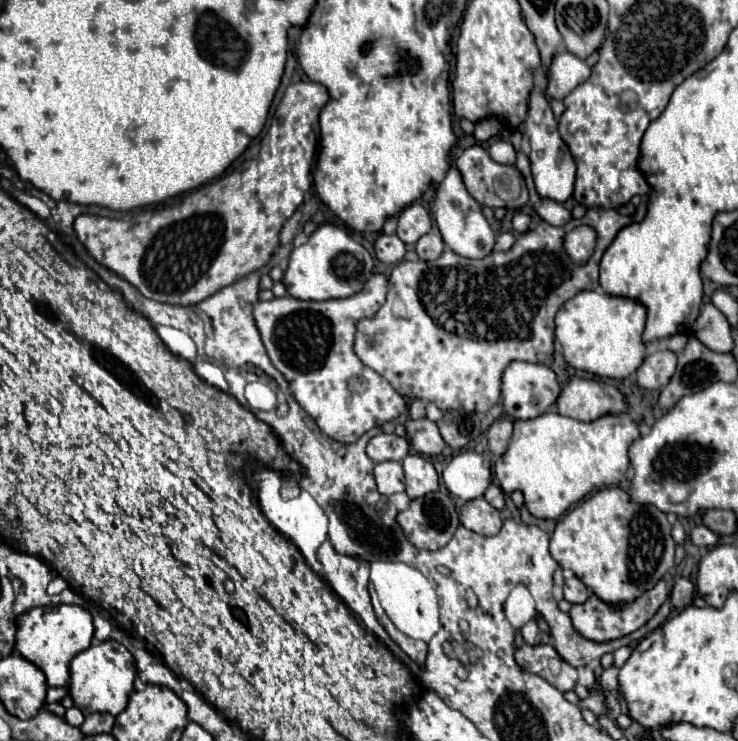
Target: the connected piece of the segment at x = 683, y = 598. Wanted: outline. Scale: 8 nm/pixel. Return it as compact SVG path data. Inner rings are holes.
M678 578L674 588L672 588L672 594L670 594L672 606L676 610L684 610L684 608L688 608L692 604L692 598L694 598L694 584L692 584L692 580Z

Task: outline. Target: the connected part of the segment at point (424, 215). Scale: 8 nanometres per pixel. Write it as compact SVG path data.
M412 204L398 218L398 238L404 244L416 244L420 236L428 234L432 228L432 218L424 206Z

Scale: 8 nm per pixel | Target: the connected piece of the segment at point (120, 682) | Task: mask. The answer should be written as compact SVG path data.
M106 640L74 656L70 664L70 688L68 690L76 706L86 716L92 712L108 712L108 714L118 716L128 706L130 694L134 692L136 674L138 674L138 668L136 668L134 656L120 642Z

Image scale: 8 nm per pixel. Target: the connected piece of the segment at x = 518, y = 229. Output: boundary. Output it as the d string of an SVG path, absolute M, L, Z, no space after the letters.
M516 213L512 220L512 228L516 234L523 234L529 229L531 217L525 214Z

